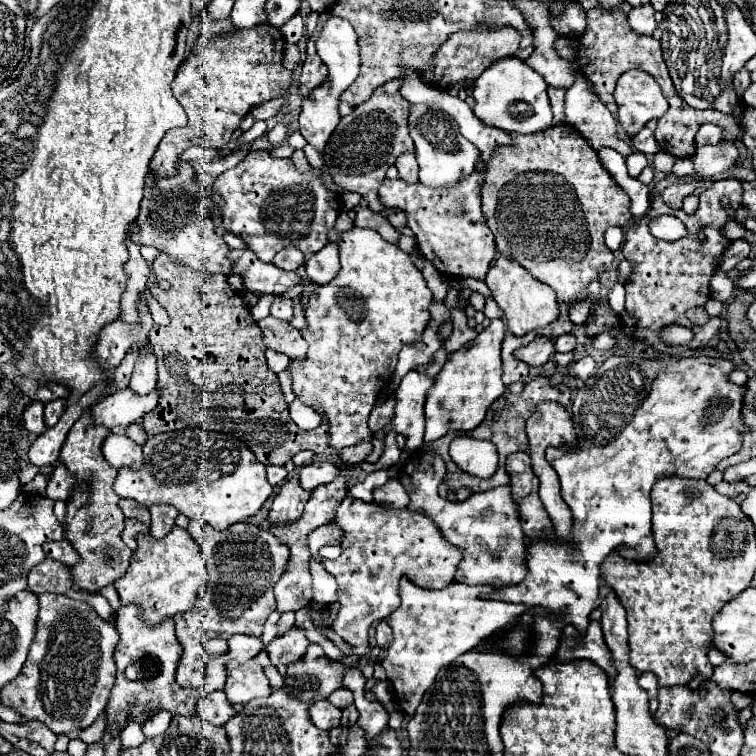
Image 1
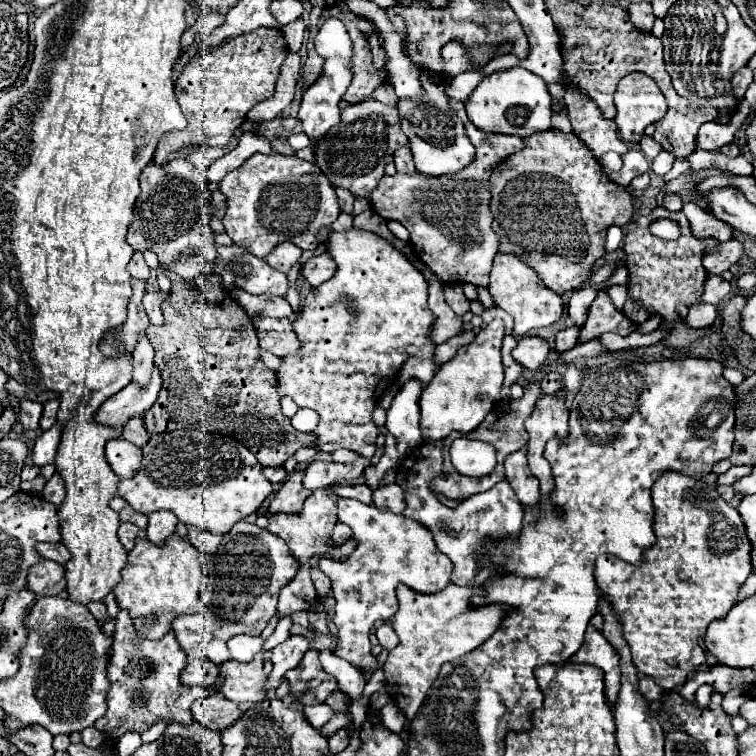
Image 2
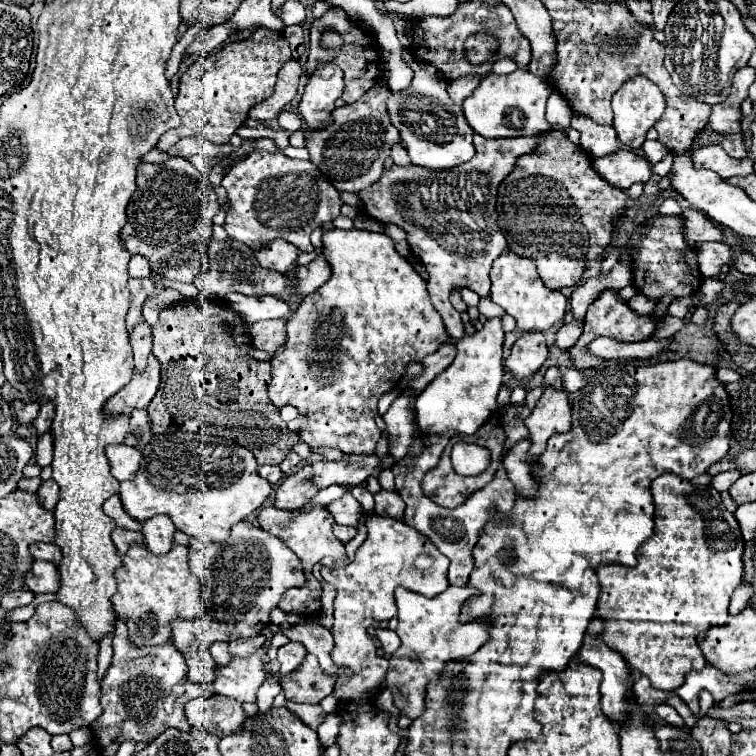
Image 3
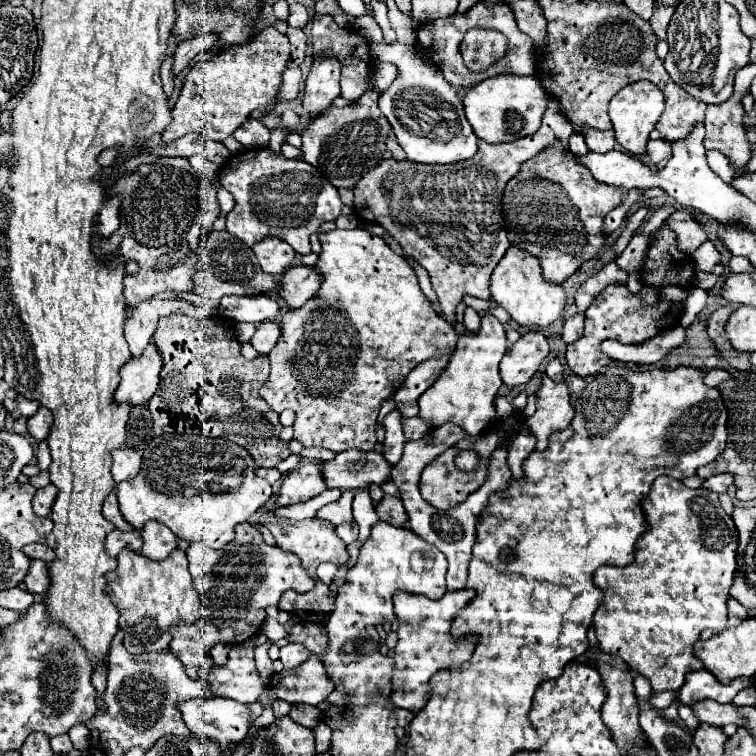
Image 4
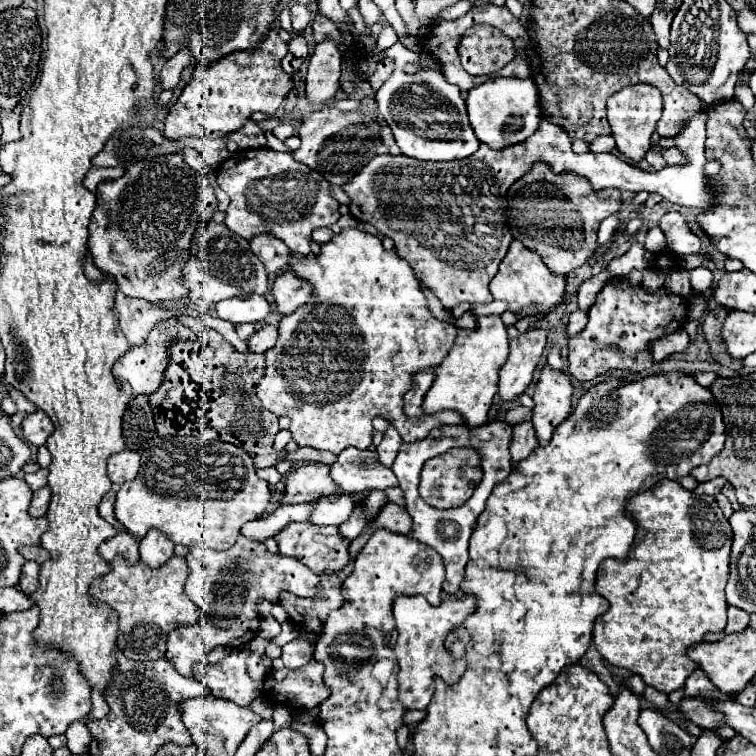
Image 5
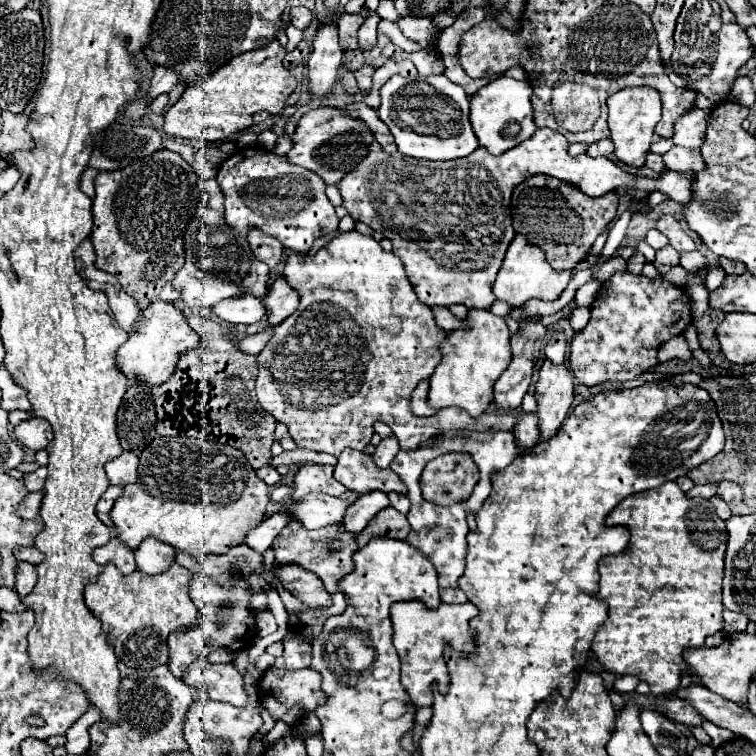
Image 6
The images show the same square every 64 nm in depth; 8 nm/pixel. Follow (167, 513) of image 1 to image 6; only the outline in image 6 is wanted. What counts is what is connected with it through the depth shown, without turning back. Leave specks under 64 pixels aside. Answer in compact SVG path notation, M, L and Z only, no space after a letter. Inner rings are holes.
M148 538L136 550L136 570L148 576L166 572L176 560L176 552L170 544L164 544L156 538Z

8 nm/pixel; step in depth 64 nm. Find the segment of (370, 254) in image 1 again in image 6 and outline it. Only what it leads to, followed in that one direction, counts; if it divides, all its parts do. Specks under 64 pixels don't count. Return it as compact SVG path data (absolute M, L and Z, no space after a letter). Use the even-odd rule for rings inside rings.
M356 230L346 234L342 232L314 254L292 252L284 260L282 276L290 288L296 288L300 304L292 316L274 328L272 342L268 342L256 356L256 396L260 406L272 414L276 422L288 426L296 446L328 452L332 456L340 456L344 448L364 450L374 434L374 422L384 422L394 430L402 450L416 450L424 440L440 432L512 430L514 422L522 414L518 410L472 418L458 407L441 409L436 416L430 417L412 414L408 404L412 390L420 380L430 378L438 366L438 346L446 338L446 332L434 324L430 306L416 298L400 258L392 252L384 252L372 236L364 236Z

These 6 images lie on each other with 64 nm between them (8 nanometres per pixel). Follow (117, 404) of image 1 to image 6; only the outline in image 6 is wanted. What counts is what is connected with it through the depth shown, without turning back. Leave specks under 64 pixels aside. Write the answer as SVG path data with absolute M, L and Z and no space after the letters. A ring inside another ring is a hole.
M152 302L136 322L136 328L130 332L128 340L118 348L118 368L128 378L142 378L148 386L166 382L176 370L178 358L192 350L198 344L196 332L186 322L180 308L170 302Z

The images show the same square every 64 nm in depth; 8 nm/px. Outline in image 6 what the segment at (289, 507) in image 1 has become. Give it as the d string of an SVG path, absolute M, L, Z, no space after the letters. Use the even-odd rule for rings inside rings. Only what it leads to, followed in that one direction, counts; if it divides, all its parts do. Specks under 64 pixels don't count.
M318 464L302 466L294 476L292 498L300 500L312 492L324 492L324 494L338 498L344 492L348 492L348 488L344 488L344 484L334 480L332 472L334 472L334 466L318 466Z

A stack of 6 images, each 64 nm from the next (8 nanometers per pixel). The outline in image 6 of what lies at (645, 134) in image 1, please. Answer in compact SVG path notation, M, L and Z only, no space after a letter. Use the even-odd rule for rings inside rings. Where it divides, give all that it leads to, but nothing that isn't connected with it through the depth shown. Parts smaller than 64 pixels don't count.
M672 146L662 158L664 158L666 168L676 170L676 172L698 172L704 168L704 160L700 152L692 152L680 146Z

